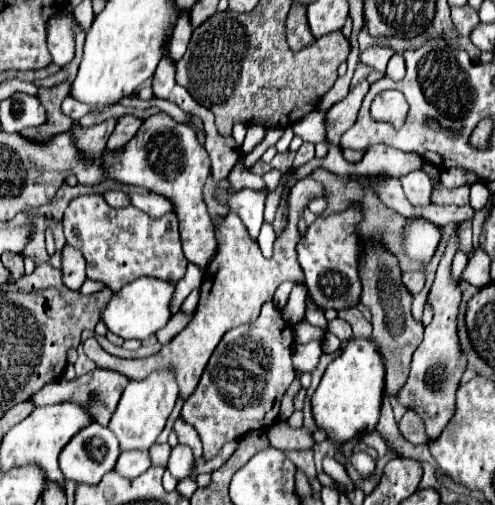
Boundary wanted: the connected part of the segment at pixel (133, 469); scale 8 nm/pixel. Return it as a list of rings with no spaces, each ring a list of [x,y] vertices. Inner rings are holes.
[[[122,452],[114,466],[114,470],[126,478],[136,478],[142,472],[146,472],[148,468],[150,468],[148,452]]]

